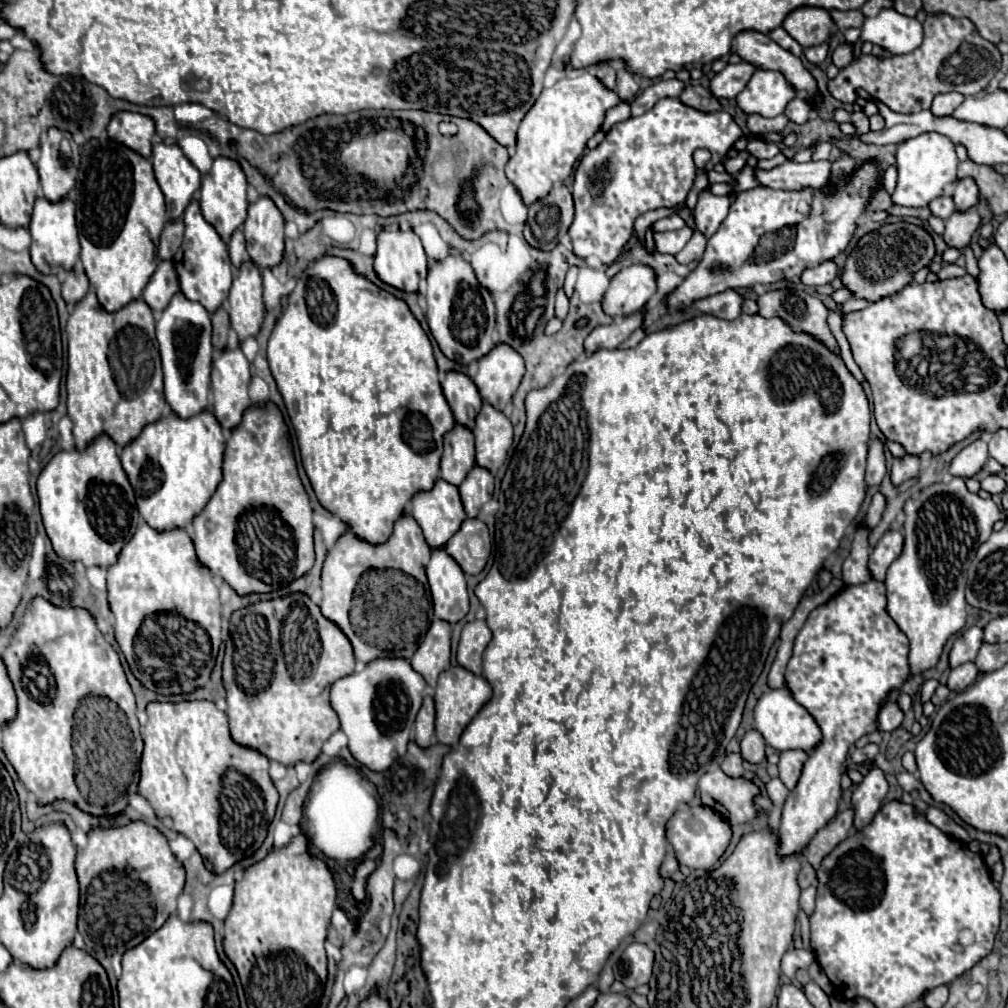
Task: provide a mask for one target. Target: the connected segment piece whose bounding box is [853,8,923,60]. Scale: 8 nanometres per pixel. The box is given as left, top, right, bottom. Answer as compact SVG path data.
M883 8L877 16L865 18L861 36L854 43L854 59L861 54L865 42L881 46L891 54L909 54L923 42L923 28L915 18L897 14L893 8Z

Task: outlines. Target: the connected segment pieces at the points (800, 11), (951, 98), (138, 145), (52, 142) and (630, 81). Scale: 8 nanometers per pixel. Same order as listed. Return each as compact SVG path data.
M801 6L795 8L793 12L787 14L783 20L783 28L803 46L817 46L825 42L831 34L833 20L825 8L815 8L815 6Z
M947 92L947 94L937 94L933 98L933 104L929 110L933 110L933 114L937 116L949 116L965 98L957 92Z
M121 112L113 122L107 126L109 138L129 146L131 150L139 152L141 156L149 158L153 148L153 134L155 134L155 122L153 118L137 112Z
M57 128L49 130L45 142L41 142L41 158L37 162L43 196L51 202L57 202L59 198L69 194L69 190L77 180L79 170L79 146L69 136L71 150L63 152L61 150L63 136L67 134Z
M619 66L619 68L617 68L617 88L615 88L615 90L619 92L619 96L621 96L625 102L633 100L635 94L637 94L637 90L639 90L639 84L635 82L633 74L631 74L625 66Z

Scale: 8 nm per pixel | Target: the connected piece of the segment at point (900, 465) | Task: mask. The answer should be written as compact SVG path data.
M907 454L905 458L895 458L891 464L891 482L895 486L903 484L909 478L919 474L919 458L915 454Z

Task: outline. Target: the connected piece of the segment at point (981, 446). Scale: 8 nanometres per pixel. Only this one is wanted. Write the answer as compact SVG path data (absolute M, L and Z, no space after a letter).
M981 438L971 442L969 446L965 446L951 462L951 468L949 472L953 476L959 476L959 478L971 478L975 476L983 464L987 462L989 458L989 452L987 452L987 442L983 442Z

